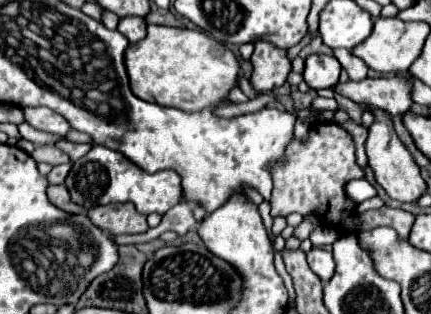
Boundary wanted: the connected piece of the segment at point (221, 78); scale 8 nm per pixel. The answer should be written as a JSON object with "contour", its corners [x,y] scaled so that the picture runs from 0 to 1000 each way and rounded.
{"contour":[[[346,76],[341,115],[290,159],[290,217],[299,223],[299,261],[309,299],[318,299],[341,325],[364,325],[369,338],[401,338],[411,350],[439,350],[439,357],[503,338],[550,268],[550,242],[555,242],[555,204],[541,166],[517,140],[508,140],[503,127],[457,96],[392,89],[364,76]]]}

